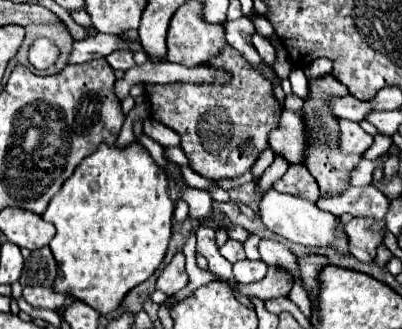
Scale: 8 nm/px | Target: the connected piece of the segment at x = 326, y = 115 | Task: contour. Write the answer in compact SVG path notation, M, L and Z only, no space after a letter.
M332 74L322 76L318 80L310 80L310 98L306 100L304 110L302 110L302 114L306 118L308 134L310 134L310 144L308 144L308 150L304 154L306 168L316 178L320 192L326 198L342 196L350 188L350 174L352 174L354 166L360 162L360 156L342 156L338 152L338 124L326 106L326 100L330 96L344 96L344 94L348 94L348 88L342 82L338 82Z

